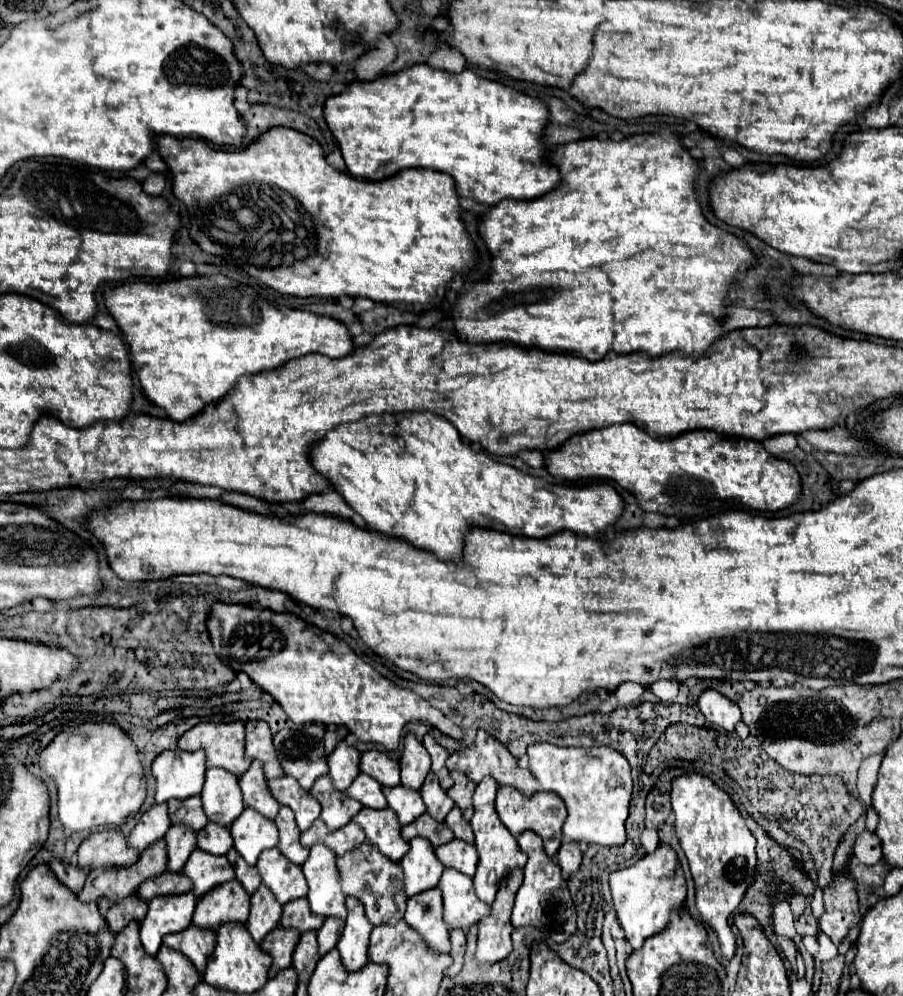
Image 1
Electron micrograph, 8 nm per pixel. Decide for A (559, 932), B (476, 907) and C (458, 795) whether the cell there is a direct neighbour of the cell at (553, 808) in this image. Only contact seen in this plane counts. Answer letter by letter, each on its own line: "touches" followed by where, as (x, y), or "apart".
A: touches (541, 840)
B: apart
C: apart

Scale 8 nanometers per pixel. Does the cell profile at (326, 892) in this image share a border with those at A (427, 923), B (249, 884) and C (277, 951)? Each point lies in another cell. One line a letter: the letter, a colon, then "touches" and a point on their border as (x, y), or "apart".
A: apart
B: apart
C: apart

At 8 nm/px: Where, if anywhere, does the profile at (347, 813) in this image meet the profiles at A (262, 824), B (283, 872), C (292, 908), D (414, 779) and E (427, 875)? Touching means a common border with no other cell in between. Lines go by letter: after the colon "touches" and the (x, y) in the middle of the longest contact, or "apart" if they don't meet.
A: apart
B: apart
C: apart
D: apart
E: apart

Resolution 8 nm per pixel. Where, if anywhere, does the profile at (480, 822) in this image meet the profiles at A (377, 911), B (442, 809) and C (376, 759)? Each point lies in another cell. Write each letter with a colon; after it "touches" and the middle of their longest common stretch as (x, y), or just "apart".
A: apart
B: apart
C: apart

